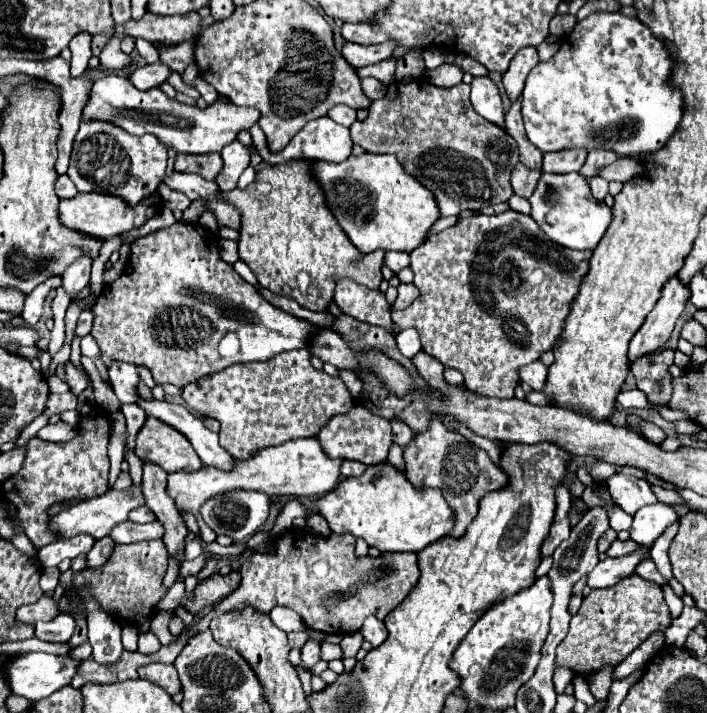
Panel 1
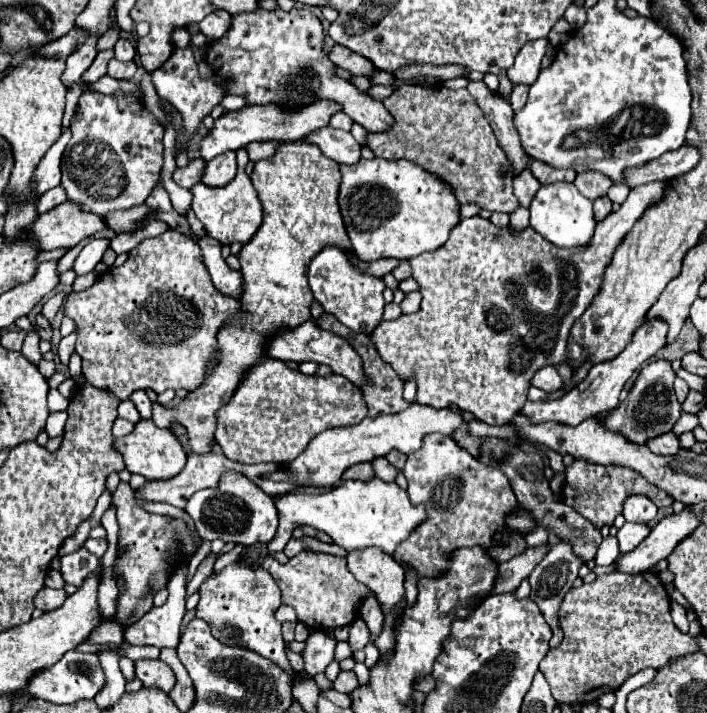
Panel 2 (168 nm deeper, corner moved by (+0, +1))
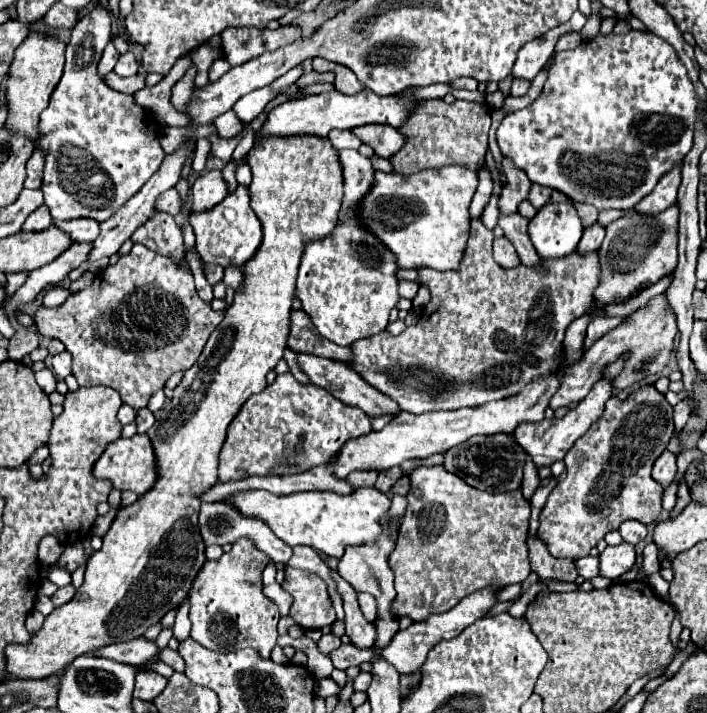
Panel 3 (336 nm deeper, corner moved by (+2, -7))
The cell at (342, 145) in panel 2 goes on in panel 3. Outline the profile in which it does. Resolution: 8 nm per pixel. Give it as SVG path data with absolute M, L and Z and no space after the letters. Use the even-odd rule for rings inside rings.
M339 151L345 177L345 197L335 231L325 239L309 241L303 249L299 263L295 297L301 301L301 309L309 315L317 331L337 343L351 345L359 339L385 331L391 309L399 303L397 293L397 257L359 221L359 203L371 191L375 181L375 169L371 159L359 151Z

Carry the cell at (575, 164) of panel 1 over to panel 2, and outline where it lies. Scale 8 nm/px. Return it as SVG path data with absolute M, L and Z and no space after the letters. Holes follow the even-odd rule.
M533 159L529 169L543 185L555 183L555 181L573 181L575 175L577 175L573 169L555 169L555 167L539 161L539 159Z

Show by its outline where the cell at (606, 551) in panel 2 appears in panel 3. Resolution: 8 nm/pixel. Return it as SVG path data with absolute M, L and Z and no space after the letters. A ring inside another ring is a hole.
M583 557L583 559L577 559L577 573L583 577L583 579L593 579L597 577L597 557Z

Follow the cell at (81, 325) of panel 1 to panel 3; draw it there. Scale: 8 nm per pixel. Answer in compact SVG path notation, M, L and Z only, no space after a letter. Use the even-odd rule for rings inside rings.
M67 351L53 357L53 373L59 379L65 379L67 375L71 375L71 355Z

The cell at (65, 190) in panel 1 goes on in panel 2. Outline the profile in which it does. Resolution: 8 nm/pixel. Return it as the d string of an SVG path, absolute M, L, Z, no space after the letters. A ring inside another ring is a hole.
M61 185L59 187L53 187L51 191L47 191L47 193L43 193L39 197L39 213L45 213L45 211L57 207L63 201L67 201L67 191Z

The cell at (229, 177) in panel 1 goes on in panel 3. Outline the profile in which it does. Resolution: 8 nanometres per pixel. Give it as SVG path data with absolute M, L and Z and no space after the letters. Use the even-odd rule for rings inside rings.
M207 171L201 177L197 177L193 189L193 211L209 211L217 203L221 203L227 195L225 181L221 179L221 171Z

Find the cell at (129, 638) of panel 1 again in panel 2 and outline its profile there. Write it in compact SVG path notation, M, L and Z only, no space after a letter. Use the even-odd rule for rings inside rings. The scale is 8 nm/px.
M139 659L135 661L135 675L145 687L159 687L169 693L175 687L175 673L161 659Z

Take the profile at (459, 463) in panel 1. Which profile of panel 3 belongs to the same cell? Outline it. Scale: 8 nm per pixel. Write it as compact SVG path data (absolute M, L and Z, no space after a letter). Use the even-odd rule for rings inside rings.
M441 465L417 467L409 479L411 491L407 495L407 513L403 517L397 547L389 555L389 567L395 575L397 591L391 611L397 615L397 619L411 617L413 621L425 621L431 613L449 611L461 599L485 587L499 589L525 581L525 577L531 573L525 545L531 507L519 489L501 495L477 491L463 479L457 479L457 475L449 475Z

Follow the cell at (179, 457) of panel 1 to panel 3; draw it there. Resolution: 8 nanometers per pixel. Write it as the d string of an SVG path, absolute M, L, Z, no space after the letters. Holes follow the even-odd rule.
M137 433L129 439L121 437L121 439L109 443L107 449L101 453L101 457L93 465L93 477L95 479L109 479L113 489L119 489L119 491L129 489L137 495L143 495L145 491L149 491L149 487L153 487L153 483L157 481L157 467L155 467L149 437Z

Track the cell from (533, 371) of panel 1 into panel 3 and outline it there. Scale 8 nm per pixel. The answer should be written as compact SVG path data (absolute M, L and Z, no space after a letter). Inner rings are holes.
M665 295L653 297L647 307L629 315L625 323L621 323L619 327L615 327L613 331L609 331L601 339L597 339L575 365L571 365L559 373L561 387L553 395L549 407L555 411L559 407L569 407L573 403L583 401L585 395L591 391L591 387L599 379L603 379L605 367L615 363L619 357L625 357L625 363L623 363L621 373L615 375L611 381L613 389L625 389L625 387L631 387L631 385L643 381L647 375L661 373L673 353L675 335L677 335L677 323L673 323L673 311L669 311L669 303L665 303Z

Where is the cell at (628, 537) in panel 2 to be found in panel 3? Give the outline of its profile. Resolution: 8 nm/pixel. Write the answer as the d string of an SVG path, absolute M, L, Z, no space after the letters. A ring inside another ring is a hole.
M621 543L617 547L607 547L599 553L599 577L617 579L631 571L635 565L635 547Z

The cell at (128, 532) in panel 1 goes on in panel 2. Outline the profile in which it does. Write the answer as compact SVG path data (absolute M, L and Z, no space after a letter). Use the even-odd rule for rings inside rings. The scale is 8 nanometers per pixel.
M89 537L89 539L85 541L85 547L91 549L91 551L95 551L95 555L103 557L105 551L107 551L107 537L105 537L105 539L91 539L91 537Z

